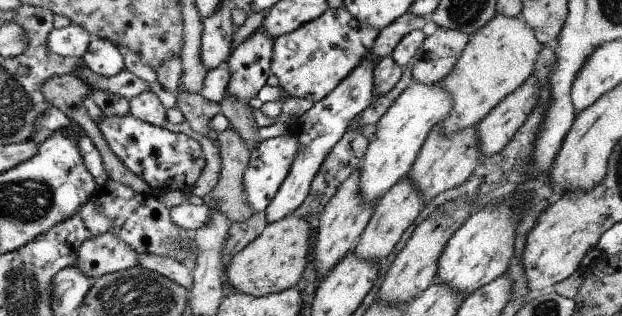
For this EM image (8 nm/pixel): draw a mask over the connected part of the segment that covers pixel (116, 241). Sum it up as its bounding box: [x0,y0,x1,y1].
[76,233,138,279]

